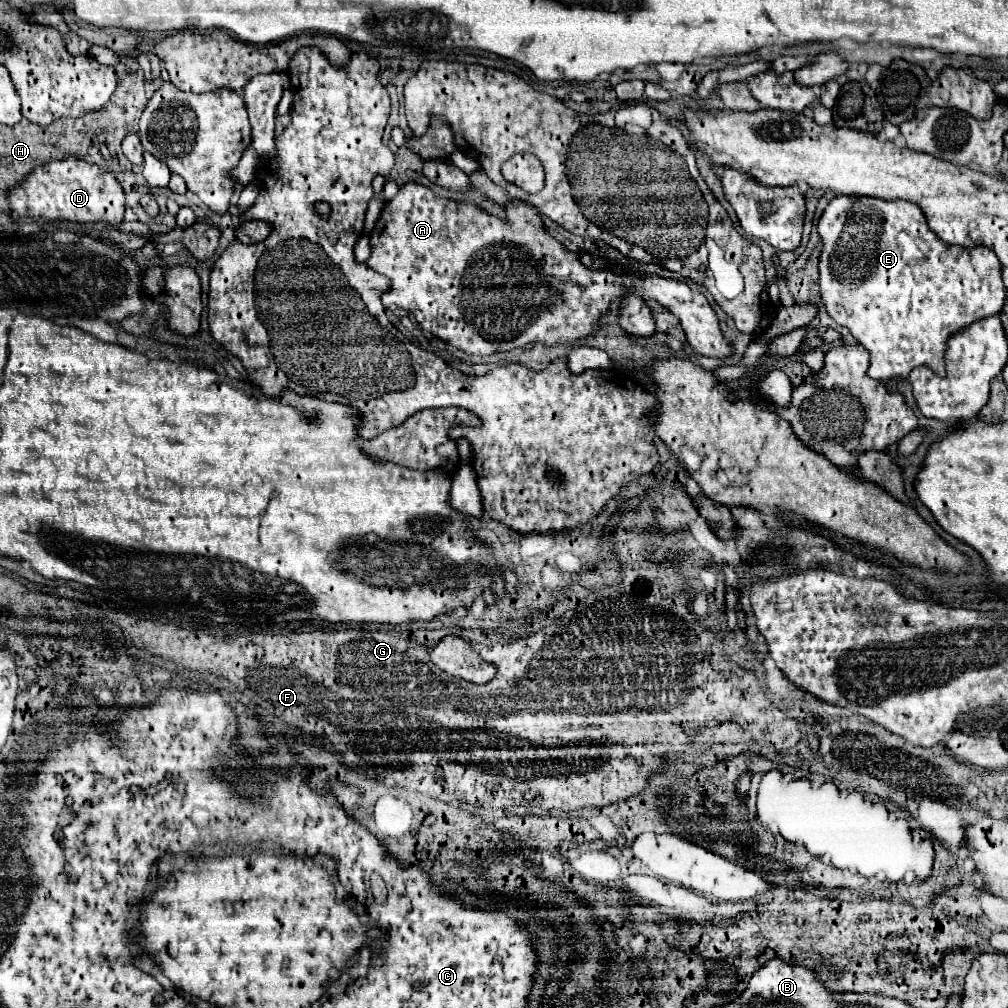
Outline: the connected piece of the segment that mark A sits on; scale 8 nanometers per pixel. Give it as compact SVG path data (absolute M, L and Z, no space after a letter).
M418 182L402 184L398 194L386 202L380 220L370 234L372 254L366 264L392 282L390 290L382 294L382 304L390 306L392 300L402 304L402 308L412 310L424 330L466 354L482 356L508 352L512 348L536 342L552 346L584 340L596 332L600 318L608 314L612 298L622 298L632 288L632 294L640 298L648 296L648 300L660 302L680 320L694 352L710 358L726 358L730 354L730 346L722 336L716 312L708 304L706 296L692 290L686 282L656 274L626 270L616 274L612 268L590 268L582 264L578 252L566 250L556 238L550 236L532 204L510 198L510 202L504 206L504 214L506 218L502 220L468 200L454 202L450 198L440 198L428 186Z

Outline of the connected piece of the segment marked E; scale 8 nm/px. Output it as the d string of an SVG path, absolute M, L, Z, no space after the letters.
M836 196L828 202L824 214L818 220L818 234L820 234L820 242L822 242L822 254L820 254L820 278L818 278L818 286L820 286L820 298L822 304L826 308L826 312L844 328L850 330L850 334L870 352L870 368L868 368L868 376L876 378L876 380L890 380L890 378L906 378L912 368L928 364L932 366L932 370L936 370L936 374L944 376L944 350L946 350L946 342L952 334L956 334L958 330L970 326L976 320L982 320L986 316L996 316L1002 306L1004 306L1004 298L1006 298L1006 288L1002 284L1002 266L996 258L996 254L986 248L986 246L976 246L972 250L968 248L960 248L960 246L948 246L944 244L926 224L926 216L920 210L920 206L906 202L906 200L896 200L896 202L886 202L886 200L878 200L878 198L854 198L854 196Z

